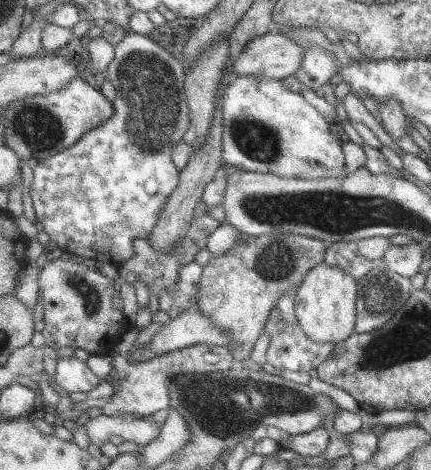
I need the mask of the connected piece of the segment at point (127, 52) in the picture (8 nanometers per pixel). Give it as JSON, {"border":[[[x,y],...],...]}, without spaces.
{"border":[[[129,33],[114,46],[113,59],[109,62],[105,70],[105,76],[111,81],[113,88],[115,89],[115,96],[111,100],[111,106],[113,106],[113,113],[105,120],[105,123],[101,123],[99,126],[94,126],[93,129],[89,129],[84,135],[81,135],[71,146],[52,154],[51,156],[38,159],[37,166],[33,169],[33,178],[28,190],[29,198],[31,198],[33,212],[35,213],[36,224],[43,226],[41,230],[47,234],[50,243],[55,243],[62,251],[81,258],[89,258],[89,260],[95,260],[98,264],[111,264],[117,266],[117,264],[123,263],[123,261],[134,257],[132,241],[135,238],[148,238],[153,225],[157,222],[159,213],[167,200],[173,187],[179,180],[178,171],[176,167],[171,163],[171,150],[173,145],[181,139],[181,135],[190,126],[188,117],[188,108],[183,98],[182,82],[184,78],[184,72],[182,63],[177,57],[169,56],[167,50],[159,48],[155,42],[151,42],[145,35],[139,35],[136,33]]]}

